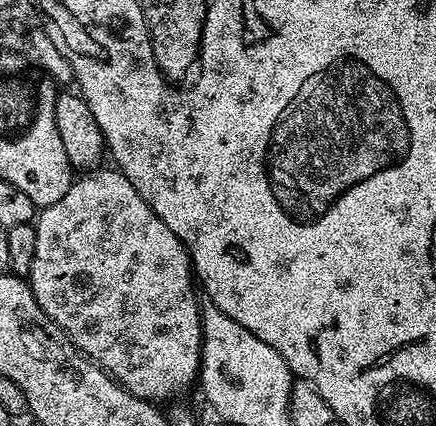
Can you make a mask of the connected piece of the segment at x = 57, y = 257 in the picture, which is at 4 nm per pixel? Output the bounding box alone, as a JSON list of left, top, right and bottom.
[27,169,202,401]

